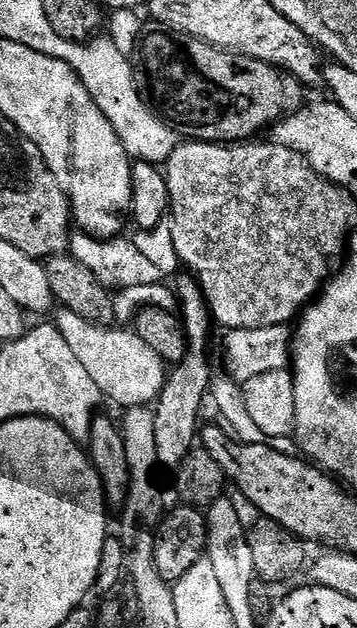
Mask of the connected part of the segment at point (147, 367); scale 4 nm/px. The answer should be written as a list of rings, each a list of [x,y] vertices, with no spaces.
[[[62,311],[62,316],[56,318],[55,324],[61,329],[67,346],[83,362],[87,374],[99,386],[102,397],[114,400],[122,404],[122,409],[152,405],[158,399],[165,388],[167,379],[167,365],[143,338],[139,338],[136,331],[126,330],[124,327],[105,328],[104,323],[88,320],[75,312]]]

